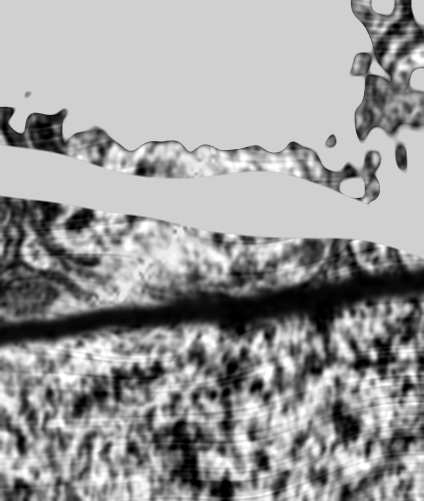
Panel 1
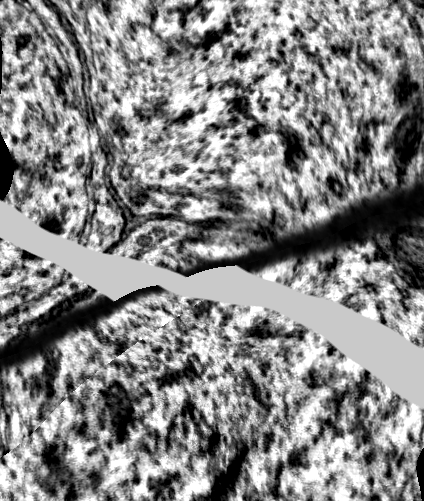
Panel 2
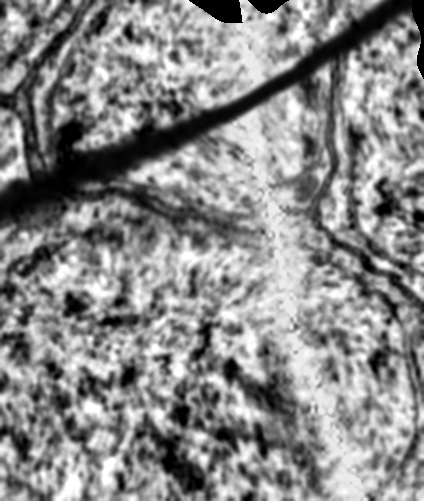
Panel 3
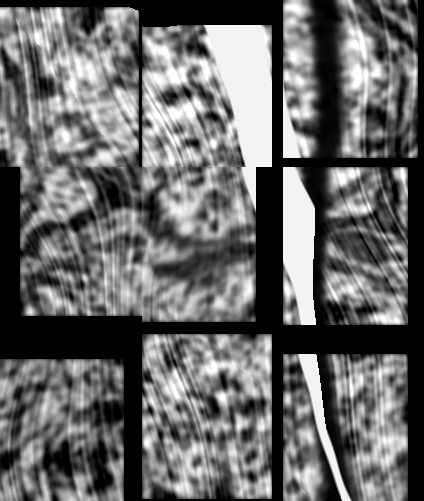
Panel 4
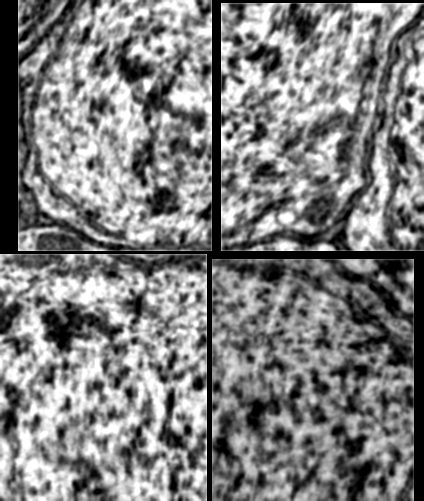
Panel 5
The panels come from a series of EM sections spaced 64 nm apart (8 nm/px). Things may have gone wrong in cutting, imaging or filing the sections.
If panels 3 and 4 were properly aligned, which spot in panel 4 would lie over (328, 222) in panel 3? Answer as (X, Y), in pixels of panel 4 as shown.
(81, 205)

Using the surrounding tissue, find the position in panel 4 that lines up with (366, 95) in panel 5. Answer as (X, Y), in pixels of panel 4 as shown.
(39, 110)

